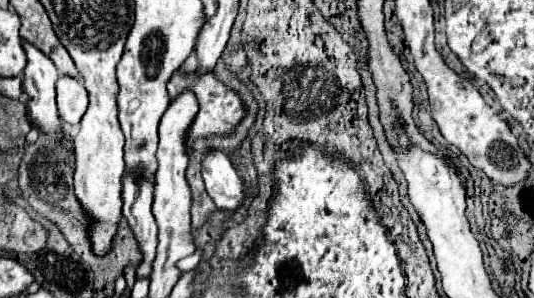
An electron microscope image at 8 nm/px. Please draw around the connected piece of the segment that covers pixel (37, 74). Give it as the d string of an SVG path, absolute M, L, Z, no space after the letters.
M23 40L23 50L27 54L23 90L29 98L29 120L35 120L49 134L59 134L61 122L55 106L57 68L53 60L39 48L31 46L31 42Z

